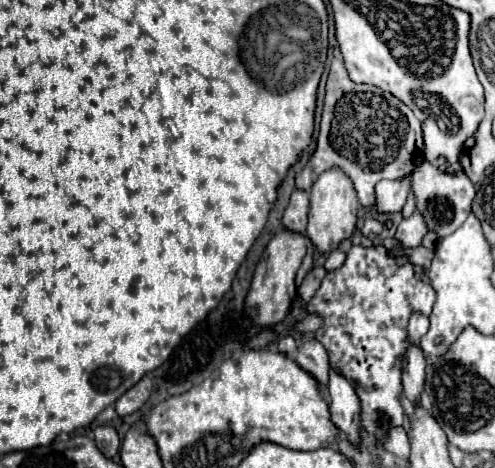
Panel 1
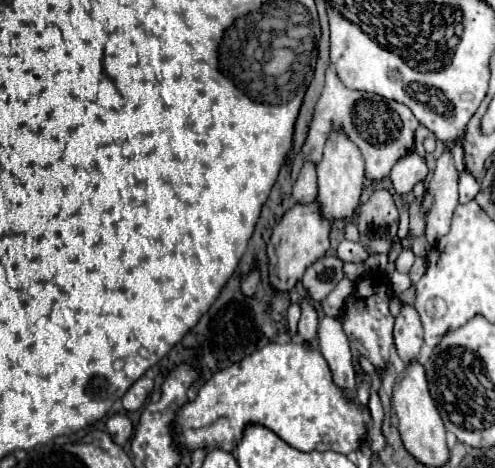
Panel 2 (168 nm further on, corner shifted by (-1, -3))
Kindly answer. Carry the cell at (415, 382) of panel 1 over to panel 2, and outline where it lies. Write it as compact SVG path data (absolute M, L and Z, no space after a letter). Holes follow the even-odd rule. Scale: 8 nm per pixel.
M402 303L402 311L396 317L394 341L396 341L398 355L400 355L400 359L404 363L408 363L408 359L416 359L418 357L420 347L424 343L422 325L420 325L418 311L412 305L408 305L408 303Z

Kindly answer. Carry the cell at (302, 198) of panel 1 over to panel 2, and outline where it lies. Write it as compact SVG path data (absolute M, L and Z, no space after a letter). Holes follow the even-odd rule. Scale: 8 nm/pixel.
M312 161L304 163L294 187L292 187L292 197L296 203L312 203L318 195L318 183L316 183L316 165Z

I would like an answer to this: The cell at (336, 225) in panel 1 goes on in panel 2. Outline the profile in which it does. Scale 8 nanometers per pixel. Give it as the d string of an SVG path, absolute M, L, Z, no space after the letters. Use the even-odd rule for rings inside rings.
M334 129L328 135L324 157L316 169L318 169L318 199L320 207L324 207L324 215L328 215L328 219L348 219L358 207L364 185L364 159L360 149L350 141L350 137L342 129Z

